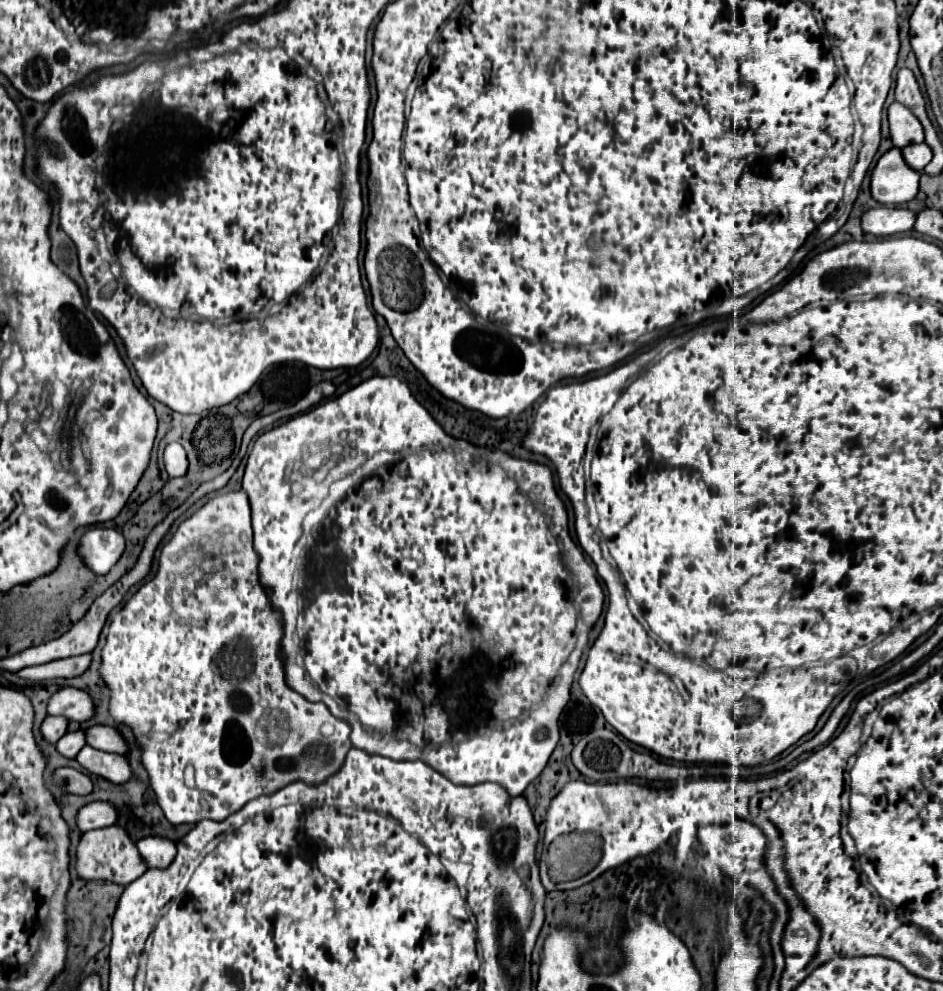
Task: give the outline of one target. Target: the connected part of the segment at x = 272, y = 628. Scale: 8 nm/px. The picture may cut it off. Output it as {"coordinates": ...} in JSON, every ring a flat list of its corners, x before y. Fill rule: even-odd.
{"coordinates":[[244,490,238,492,224,492,224,494,216,494,214,498,210,498,202,508,198,508,190,518,182,520,180,526,176,528,176,532,172,534,172,538,164,544,160,560,158,560,158,572,156,576,142,584,140,590,136,594,130,596,130,600,116,612,112,612,112,622,110,622,110,630,106,636,106,644,102,648,102,666,100,666,100,678,104,680,106,688,108,688,108,712,110,716,132,728,136,742,142,750,140,754,140,762,148,772,148,782,150,788,156,794,156,800,164,812,164,816,168,818,170,824,196,824,200,820,224,820,230,814,238,812,246,802,260,798,260,796,268,796,274,790,284,788,290,782,302,780,310,786,322,784,326,782,330,776,334,776,344,760,348,750,352,748,350,742,350,724,346,720,336,718,328,706,324,702,310,702,304,696,300,696,298,692,294,692,288,684,286,684,286,664,282,658,282,638,284,638,284,624,282,624,282,612,276,610,272,606,272,598,268,594,268,590,260,584,260,574,258,574,258,554,252,548,252,526,250,526,250,500,248,494,244,494],[266,708,278,708,288,716,290,728,288,728,288,736,278,742,278,744,268,744,268,742,260,742,256,738,256,724,260,720,260,716,266,712],[314,742,324,742,328,744,330,752,332,752,332,764,320,764,314,766,316,762,308,762,308,758,304,756,304,750,314,744],[186,766,194,768,194,778,192,782,186,780,184,770]]}

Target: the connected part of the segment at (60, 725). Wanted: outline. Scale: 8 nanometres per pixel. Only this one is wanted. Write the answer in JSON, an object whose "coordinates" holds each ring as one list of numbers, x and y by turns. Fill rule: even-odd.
{"coordinates":[[48,716,42,726,40,726,40,732,42,732,42,738,50,744,56,744,64,734,66,734,66,726,68,726,68,720,66,718,52,718]]}

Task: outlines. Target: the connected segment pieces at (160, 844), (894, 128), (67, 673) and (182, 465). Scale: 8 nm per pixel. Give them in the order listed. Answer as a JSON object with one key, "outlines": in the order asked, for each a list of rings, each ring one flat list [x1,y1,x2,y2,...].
{"outlines":[[[142,838,138,840,138,852,148,870,150,868,164,870,172,864,176,856,176,846,168,838]],[[894,102,888,108,888,124,890,124,890,138,896,148,902,148,914,142,924,142,920,120,898,102]],[[90,654,54,660,54,662,48,662,48,664,22,668,20,672,16,672,16,676,24,678,24,680,32,680,32,682,54,680,54,678,74,678,74,676,80,676,90,666,90,660,92,660]],[[170,442,164,448,164,466,168,476,184,476,186,468,188,468,188,460,186,460,186,452,178,442]]]}

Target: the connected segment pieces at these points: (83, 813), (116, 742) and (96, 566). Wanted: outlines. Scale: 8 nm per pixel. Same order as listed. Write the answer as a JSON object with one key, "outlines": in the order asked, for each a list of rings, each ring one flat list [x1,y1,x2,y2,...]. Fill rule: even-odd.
{"outlines":[[[90,802,82,806,76,814,76,824,80,832,96,830,96,828,108,828,116,822,116,810,108,806,108,802]],[[90,726,84,730,86,734,86,744,96,748,96,750,104,750,104,752,114,752,114,754,126,754,126,744,122,740,122,736,110,728,110,726]],[[90,528,82,534,78,556,96,576,108,574,124,552,124,536,114,528]]]}

